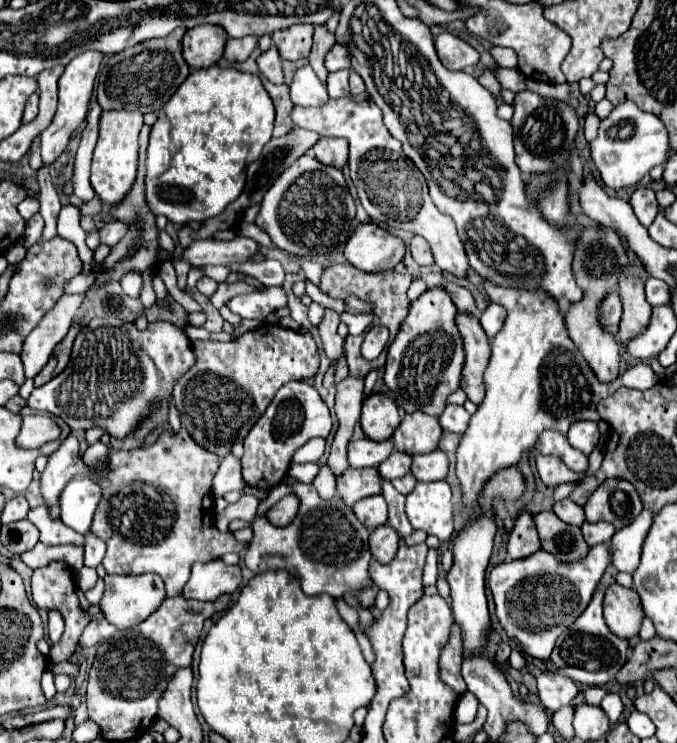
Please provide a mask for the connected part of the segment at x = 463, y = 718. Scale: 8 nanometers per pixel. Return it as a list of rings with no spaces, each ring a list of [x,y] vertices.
[[[463,693],[463,697],[457,699],[457,705],[455,705],[455,723],[471,723],[475,719],[475,713],[477,713],[477,697],[473,693]]]

